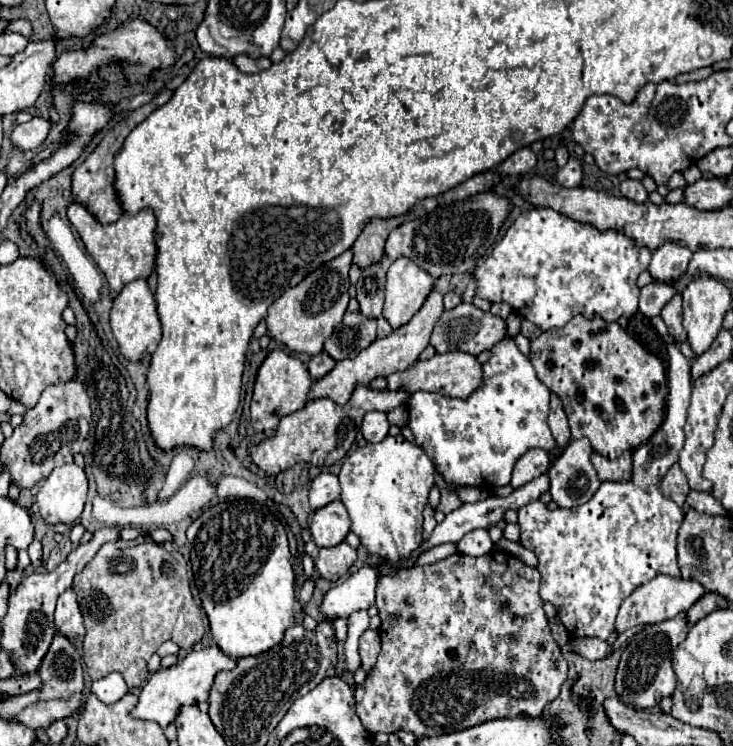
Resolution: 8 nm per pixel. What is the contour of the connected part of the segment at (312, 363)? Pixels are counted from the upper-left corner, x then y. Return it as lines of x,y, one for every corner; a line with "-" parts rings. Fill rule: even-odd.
318,353
318,355
312,355
310,361
308,361
308,371
310,371
310,377
316,381
320,377
324,377
328,371
332,371
336,365
336,361
328,355
328,353

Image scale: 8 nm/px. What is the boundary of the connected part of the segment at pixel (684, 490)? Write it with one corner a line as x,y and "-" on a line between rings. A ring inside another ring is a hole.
674,463
674,465
670,467
670,471
666,473
666,477
664,477
662,483
660,483
660,489
662,489
662,493
664,493
666,497
670,497
674,503
684,505
690,487
688,487
688,479
686,479
686,475
682,473
682,469
680,469
678,463

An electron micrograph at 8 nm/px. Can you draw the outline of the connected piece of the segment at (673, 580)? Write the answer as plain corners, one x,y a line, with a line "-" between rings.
658,575
646,583
642,583
638,589
634,589
632,595
628,595
624,599
624,603
620,605
618,617
616,617
616,631
622,633
630,627
638,627
638,625
652,625
652,623
660,623
666,619
672,619
680,613
686,613
702,595
706,593
706,587
690,577
690,579
682,579
682,577
670,577
670,575

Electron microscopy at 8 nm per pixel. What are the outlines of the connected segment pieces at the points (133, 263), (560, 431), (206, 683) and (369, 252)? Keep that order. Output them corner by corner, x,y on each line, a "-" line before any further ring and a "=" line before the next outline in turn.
72,201
66,207
68,221
72,227
78,231
86,251
98,265
98,269
104,273
106,281
110,283
110,293
116,297
120,289
134,281
134,279
148,279
152,267
154,267
154,257
156,257
156,245
154,245
154,227
156,227
156,217
150,207
142,209
136,215
124,213
116,223
110,225
100,225
100,221
88,211
88,207
80,201
=
552,395
548,425
550,425
552,437
556,439
556,445
560,449
564,449
568,445
568,441
570,441
570,429
568,429
568,419
566,419
566,415
562,411
562,403
560,403
560,399
556,399
556,395
=
208,645
204,649
192,651
176,665
172,665
168,669
158,669
156,673
150,675
150,679
146,681
146,685
140,691
140,701
138,701
136,709
132,711
132,717
154,721
160,727
166,727
168,723
172,723
176,719
178,709
182,705
196,705
200,701
208,701
210,687
214,683
216,673
232,671
234,667
236,667
236,659
224,655
218,645
=
398,215
398,217
388,217
388,219
372,219
360,237
354,243
354,263
360,265
362,269
366,265
378,263
384,255
384,243
390,235
392,229
402,225
408,219
408,215

